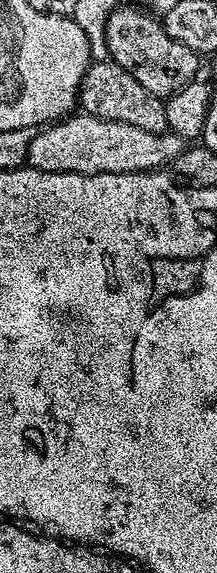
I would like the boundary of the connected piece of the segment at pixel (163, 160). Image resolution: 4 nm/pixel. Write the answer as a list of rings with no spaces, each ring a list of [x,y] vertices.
[[[80,111],[41,128],[28,148],[27,164],[38,171],[55,173],[147,173],[163,170],[185,148],[185,138],[174,132],[146,131],[146,127],[134,127],[134,123],[98,119],[93,113]]]

